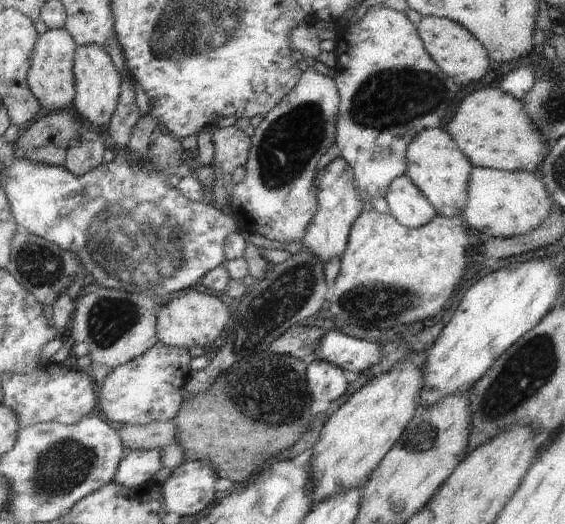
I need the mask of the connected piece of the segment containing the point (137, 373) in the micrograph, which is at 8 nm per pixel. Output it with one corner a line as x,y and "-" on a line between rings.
156,343
144,355
114,368
99,390
99,400
112,423
144,426
178,417
184,397
184,385
192,370
190,351

